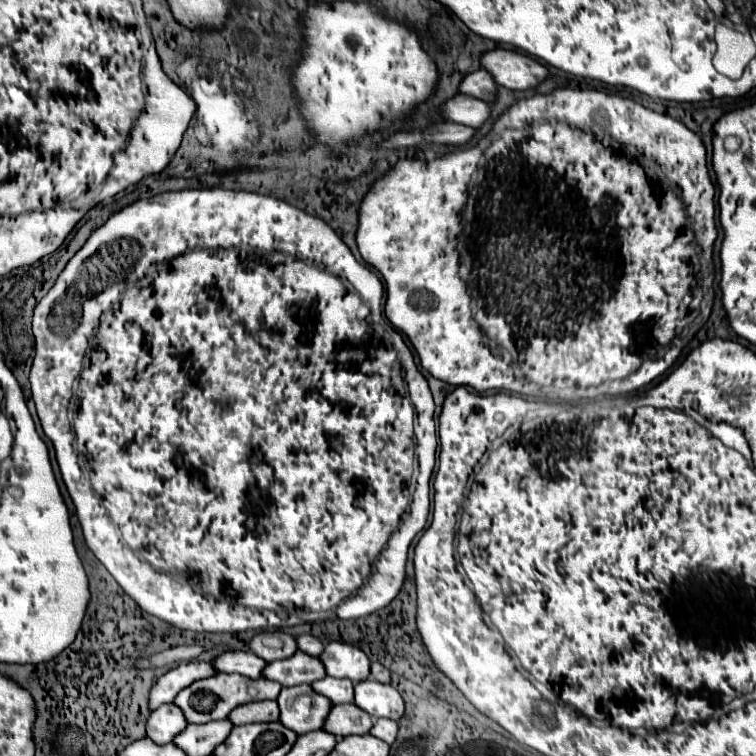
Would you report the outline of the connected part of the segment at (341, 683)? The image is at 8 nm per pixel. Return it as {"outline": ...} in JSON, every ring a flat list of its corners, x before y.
{"outline":[[325,677,321,681,315,681,315,691,327,695,333,705,341,703,353,703,353,691,355,683,351,679,335,679,335,677]]}

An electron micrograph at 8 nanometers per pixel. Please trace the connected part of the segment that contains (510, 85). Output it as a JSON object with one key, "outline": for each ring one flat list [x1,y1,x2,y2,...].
{"outline":[[495,49,485,53,481,57,481,63,501,87,513,91,535,89,551,75,545,65,517,51]]}

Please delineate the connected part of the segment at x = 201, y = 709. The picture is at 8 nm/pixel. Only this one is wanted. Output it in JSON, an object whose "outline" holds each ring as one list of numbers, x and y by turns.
{"outline":[[219,673,207,679,199,679,195,683,191,683,189,687,183,689,183,693,177,695,175,705,183,707,187,719,191,719,193,723,207,723,213,719,225,719,229,717,229,713,243,705,243,703,251,703,251,701,263,701,263,699,277,699,281,687,275,681,267,681,267,679,247,679,243,675,229,675,229,673]]}

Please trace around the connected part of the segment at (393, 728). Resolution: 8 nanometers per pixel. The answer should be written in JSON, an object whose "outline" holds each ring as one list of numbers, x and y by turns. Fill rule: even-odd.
{"outline":[[377,719,369,733,391,745,397,739,397,731,399,731,399,723,397,721,393,721,393,719]]}

